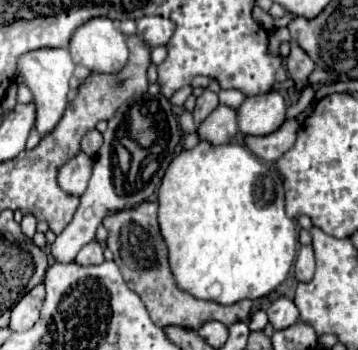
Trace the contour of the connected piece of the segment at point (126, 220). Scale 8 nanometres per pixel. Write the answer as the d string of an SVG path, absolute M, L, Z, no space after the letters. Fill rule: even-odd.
M142 202L134 208L120 210L114 216L108 216L102 224L108 230L108 248L114 254L114 262L122 270L122 276L128 284L130 290L134 290L142 302L146 304L146 310L152 318L152 322L158 328L164 326L182 326L188 330L198 330L202 324L210 320L218 320L226 326L234 322L246 322L250 318L250 308L252 300L240 300L232 306L222 306L216 302L206 302L190 296L188 292L182 292L174 280L172 272L168 266L168 252L164 246L164 240L158 230L158 220L156 220L158 204L156 202Z

